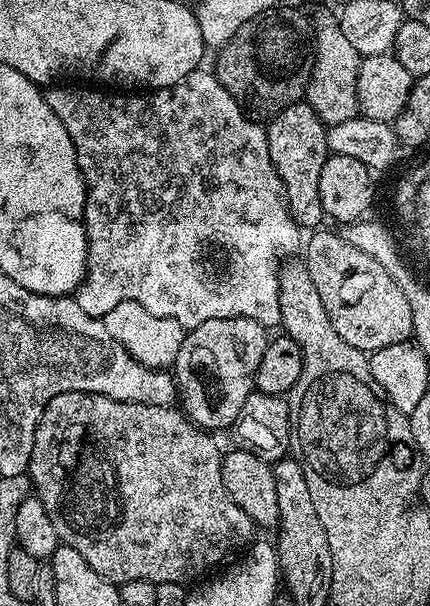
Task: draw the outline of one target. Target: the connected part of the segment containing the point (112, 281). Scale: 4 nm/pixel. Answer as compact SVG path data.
M195 69L186 75L186 79L155 91L105 91L100 87L73 87L68 83L60 83L47 90L50 107L54 115L62 119L62 127L66 127L74 143L78 167L88 185L84 208L84 230L88 236L88 274L74 294L74 300L78 307L82 307L82 311L86 311L86 315L103 319L107 313L114 311L114 307L118 307L118 303L133 301L142 303L142 307L154 315L172 317L185 330L199 329L207 321L217 322L227 317L245 317L265 327L280 325L280 257L301 248L302 229L288 214L284 184L270 159L267 128L245 112L241 102L232 97L226 87L222 87L215 72L208 70L207 73L206 69Z

